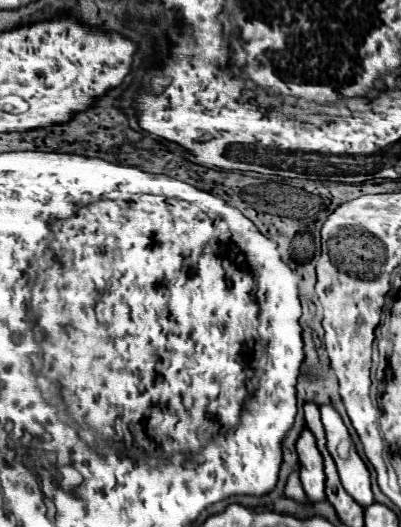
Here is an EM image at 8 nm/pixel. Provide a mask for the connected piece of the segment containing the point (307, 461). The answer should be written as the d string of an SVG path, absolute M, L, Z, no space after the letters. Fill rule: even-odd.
M304 429L296 443L296 451L300 457L300 481L304 485L304 491L308 493L308 499L314 501L324 501L324 461L320 457L320 451L316 449L316 439L314 435Z

